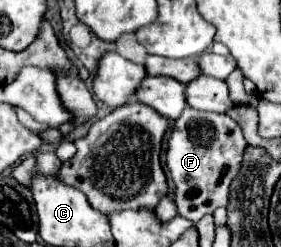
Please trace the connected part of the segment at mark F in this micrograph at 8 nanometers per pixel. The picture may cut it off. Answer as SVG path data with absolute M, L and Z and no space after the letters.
M192 107L184 109L180 119L174 121L166 153L166 165L176 185L176 205L182 217L196 223L204 215L214 213L214 209L228 205L230 183L242 169L242 155L246 147L248 143L242 129L228 115L198 111Z

